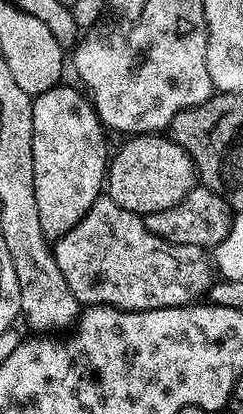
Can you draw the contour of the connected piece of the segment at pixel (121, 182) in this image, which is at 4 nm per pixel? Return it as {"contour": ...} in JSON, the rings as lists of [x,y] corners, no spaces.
{"contour":[[[158,133],[136,134],[124,142],[127,143],[116,154],[114,151],[110,155],[105,179],[106,197],[121,204],[121,208],[140,216],[162,212],[165,208],[173,208],[173,204],[181,204],[197,185],[191,157],[170,137]]]}

